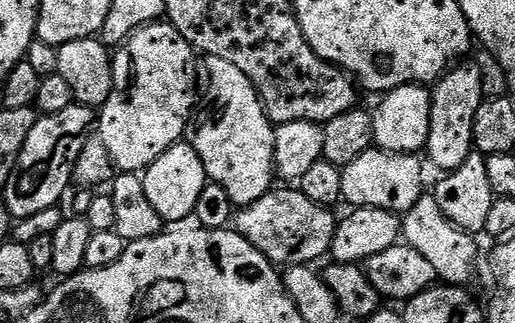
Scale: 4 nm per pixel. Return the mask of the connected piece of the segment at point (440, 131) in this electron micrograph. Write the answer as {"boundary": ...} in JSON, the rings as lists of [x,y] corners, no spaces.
{"boundary":[[[475,65],[456,67],[444,72],[435,80],[432,91],[432,108],[430,109],[430,133],[426,148],[427,162],[437,167],[437,172],[447,173],[458,169],[466,157],[474,154],[472,145],[472,130],[474,129],[474,113],[485,101],[482,89],[480,70]]]}

